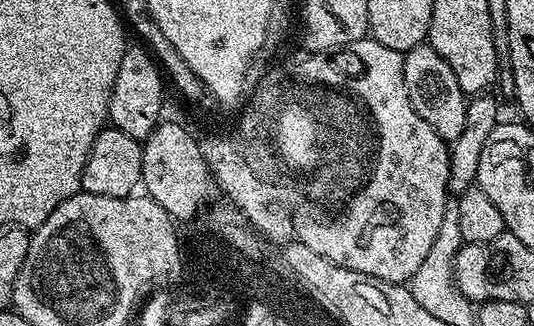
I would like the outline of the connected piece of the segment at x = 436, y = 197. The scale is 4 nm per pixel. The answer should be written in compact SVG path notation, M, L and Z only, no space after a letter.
M370 35L348 46L360 53L352 86L368 97L376 118L382 121L382 155L374 175L366 181L363 192L360 197L356 197L351 207L346 207L343 213L335 214L327 223L309 226L305 235L307 245L314 247L318 255L326 255L326 259L347 269L370 275L377 281L408 283L421 266L422 259L429 254L442 224L444 208L450 202L449 146L440 138L438 131L434 131L434 127L430 127L430 123L426 123L426 119L422 119L422 115L414 111L414 103L410 103L410 95L406 95L404 54L390 47L382 47L382 43L378 43Z

